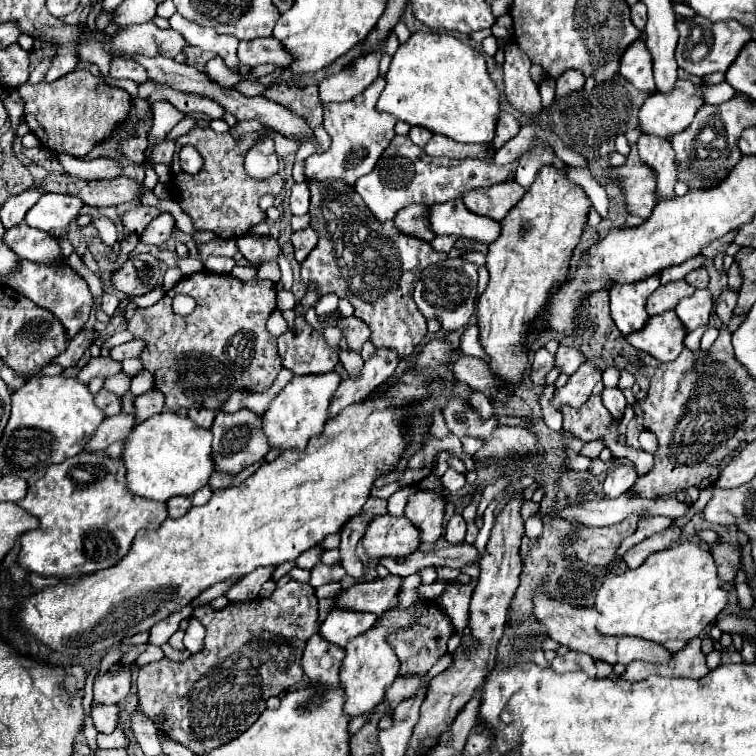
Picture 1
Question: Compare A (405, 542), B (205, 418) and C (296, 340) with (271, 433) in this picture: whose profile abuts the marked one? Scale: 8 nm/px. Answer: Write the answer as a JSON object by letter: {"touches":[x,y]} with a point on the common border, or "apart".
{"A":"apart","B":"apart","C":{"touches":[313,373]}}

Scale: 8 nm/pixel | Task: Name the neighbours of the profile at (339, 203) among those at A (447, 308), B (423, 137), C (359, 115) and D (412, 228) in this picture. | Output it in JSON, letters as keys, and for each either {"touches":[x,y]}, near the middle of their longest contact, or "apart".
{"A":{"touches":[430,265]},"B":"apart","C":{"touches":[332,183]},"D":{"touches":[408,234]}}

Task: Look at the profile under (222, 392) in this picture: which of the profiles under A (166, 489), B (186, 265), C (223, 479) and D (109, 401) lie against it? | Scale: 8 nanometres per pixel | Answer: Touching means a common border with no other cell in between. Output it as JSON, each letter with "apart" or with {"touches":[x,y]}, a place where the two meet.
{"A":{"touches":[174,411]},"B":{"touches":[193,272]},"C":"apart","D":"apart"}

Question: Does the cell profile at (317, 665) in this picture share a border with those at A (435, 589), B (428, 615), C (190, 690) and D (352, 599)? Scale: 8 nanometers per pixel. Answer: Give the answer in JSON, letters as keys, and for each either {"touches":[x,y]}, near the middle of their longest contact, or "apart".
{"A":"apart","B":"apart","C":{"touches":[302,654]},"D":"apart"}

